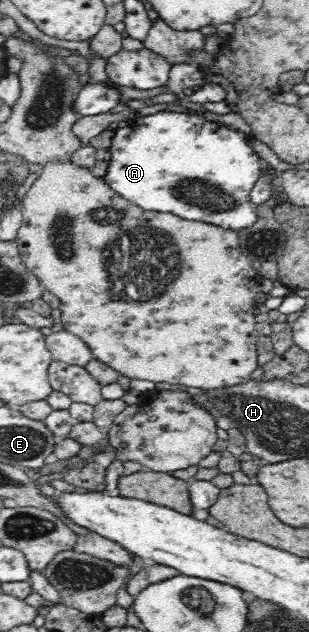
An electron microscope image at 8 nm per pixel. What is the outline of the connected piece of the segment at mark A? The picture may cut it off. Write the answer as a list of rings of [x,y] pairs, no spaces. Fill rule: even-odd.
[[[181,109],[158,111],[144,116],[135,115],[130,123],[114,130],[108,150],[110,162],[102,179],[115,193],[144,208],[144,211],[172,212],[186,220],[200,220],[202,223],[236,232],[256,223],[256,205],[250,202],[250,190],[261,177],[262,159],[242,133],[231,130],[226,125],[208,121],[201,115]],[[152,115],[160,120],[160,129],[168,129],[164,134],[156,134],[162,138],[150,138]]]

